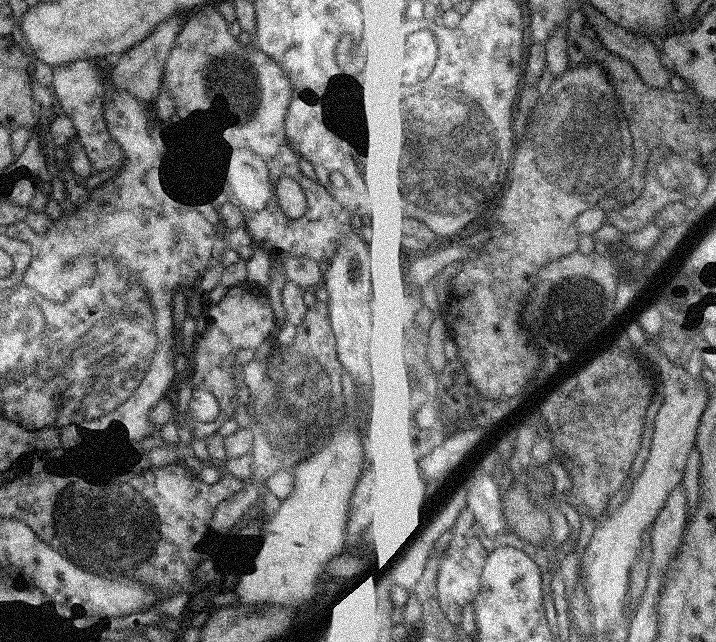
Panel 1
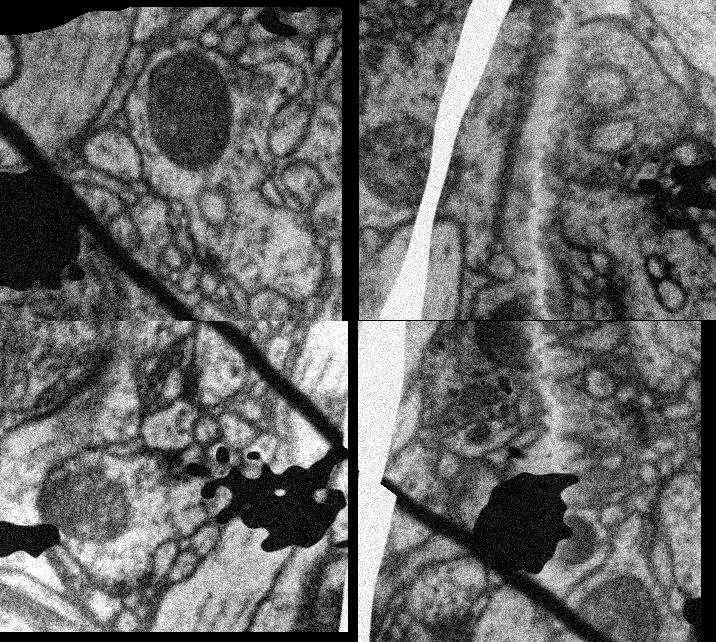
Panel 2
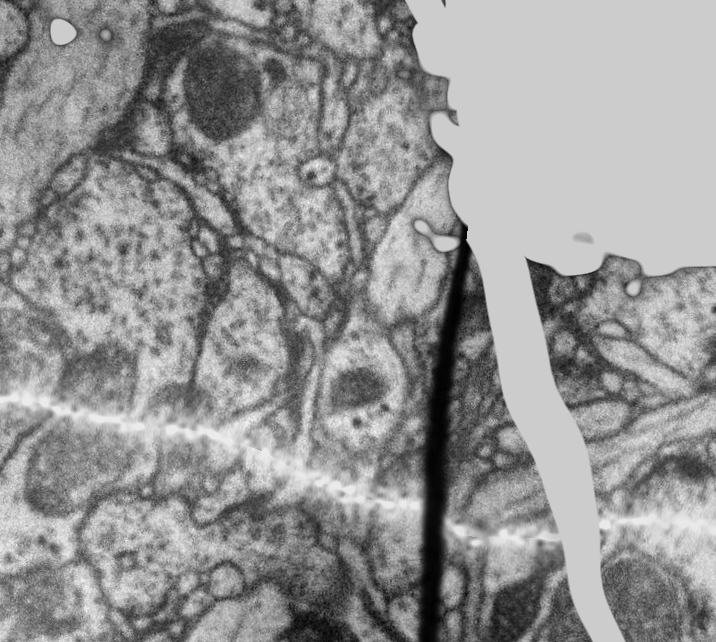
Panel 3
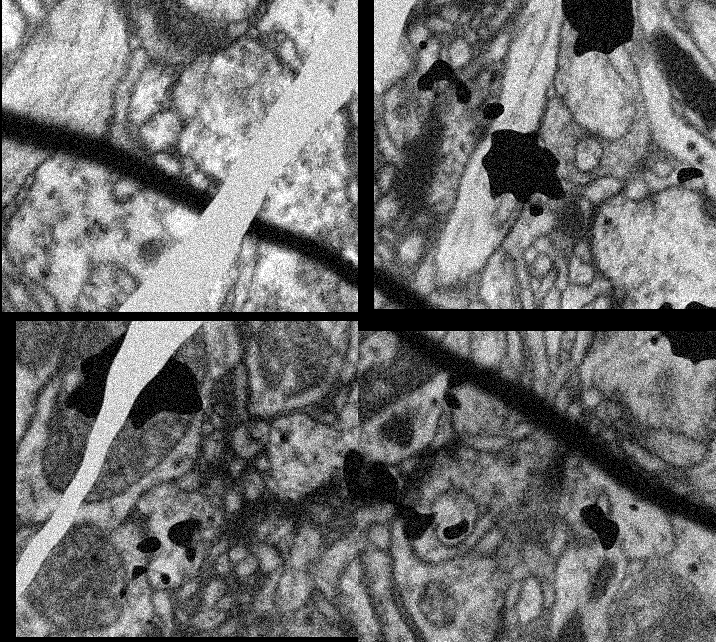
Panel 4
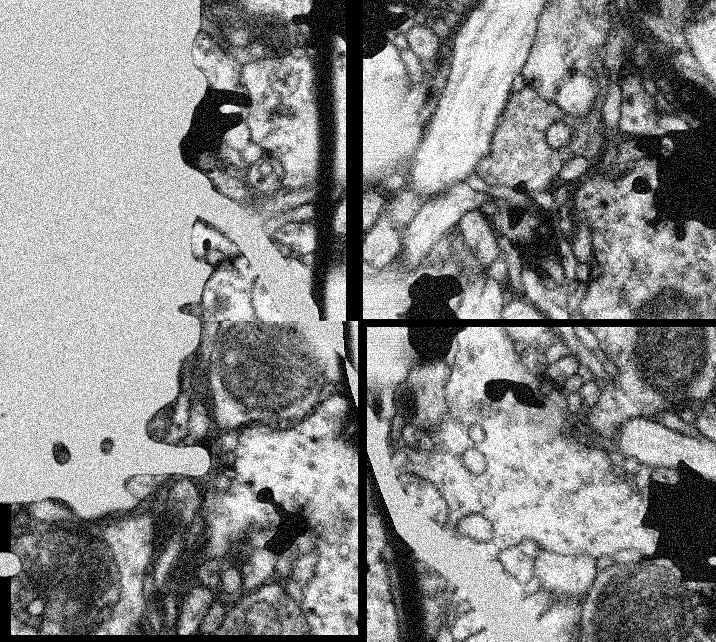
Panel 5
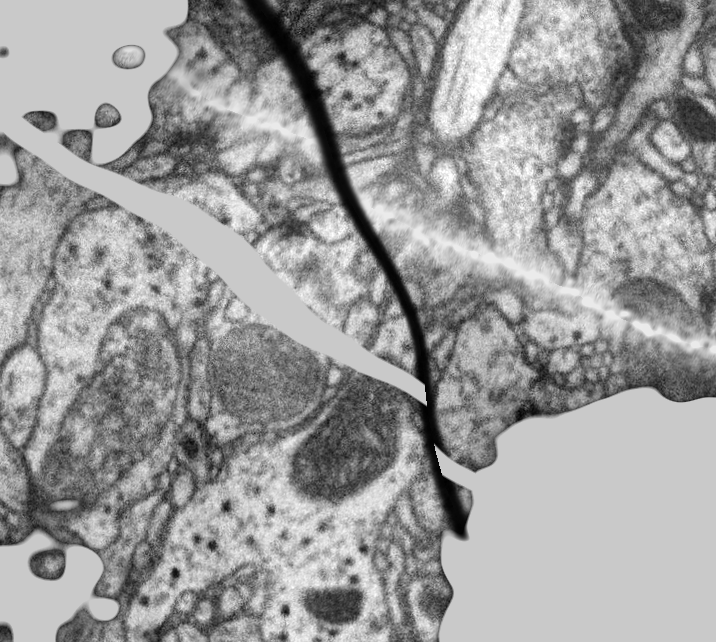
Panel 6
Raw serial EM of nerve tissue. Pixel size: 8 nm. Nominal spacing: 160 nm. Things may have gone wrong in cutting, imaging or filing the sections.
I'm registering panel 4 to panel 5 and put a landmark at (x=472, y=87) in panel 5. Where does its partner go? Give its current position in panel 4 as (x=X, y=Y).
(x=510, y=103)

